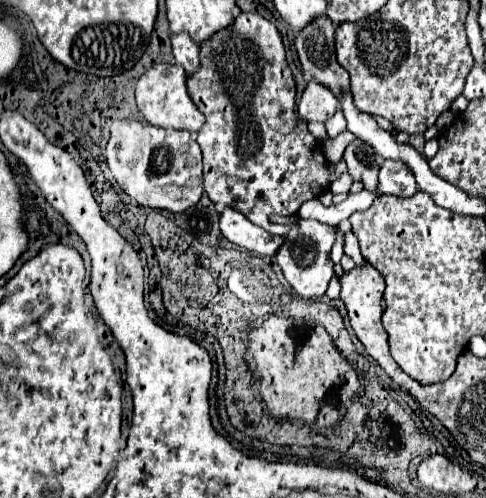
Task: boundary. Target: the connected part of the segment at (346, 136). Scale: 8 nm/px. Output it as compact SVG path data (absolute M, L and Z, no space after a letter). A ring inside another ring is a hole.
M344 130L342 134L338 134L336 138L327 139L324 144L322 144L322 150L324 150L324 156L328 158L328 162L338 162L346 150L346 146L350 142L354 142L356 136L348 130Z

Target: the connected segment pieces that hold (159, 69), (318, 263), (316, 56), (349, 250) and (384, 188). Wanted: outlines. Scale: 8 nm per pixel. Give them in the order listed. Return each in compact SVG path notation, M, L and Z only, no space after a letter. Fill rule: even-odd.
M156 64L136 84L136 104L144 118L158 128L198 132L204 126L204 114L194 106L186 88L186 72L178 64Z
M298 220L298 226L286 234L286 244L276 254L286 280L304 300L314 300L326 294L326 288L334 276L334 262L330 260L330 250L334 244L334 228L318 220Z
M322 16L322 20L316 20L310 28L296 34L294 46L304 74L310 74L316 82L338 96L350 90L350 74L336 60L334 30L336 24L330 22L328 16Z
M348 230L348 232L346 232L346 244L344 244L344 252L346 252L348 256L352 256L356 264L364 264L364 258L362 258L360 248L358 248L358 240L356 240L356 236L352 236L352 230Z
M394 160L382 162L378 180L378 194L394 194L400 198L408 198L418 192L413 172L405 164L398 164Z

